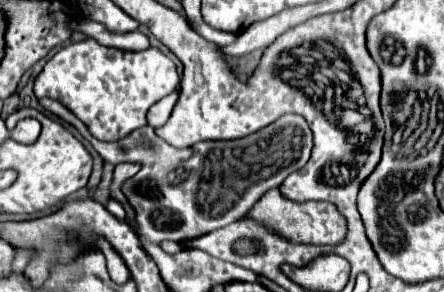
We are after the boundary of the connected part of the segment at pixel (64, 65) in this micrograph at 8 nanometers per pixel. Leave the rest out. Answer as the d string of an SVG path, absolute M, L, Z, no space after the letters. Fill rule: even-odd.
M96 40L64 46L58 50L38 74L34 82L36 96L50 96L72 110L98 140L120 140L146 124L146 112L152 104L168 96L180 78L174 62L158 48L142 52L122 52L100 46Z

